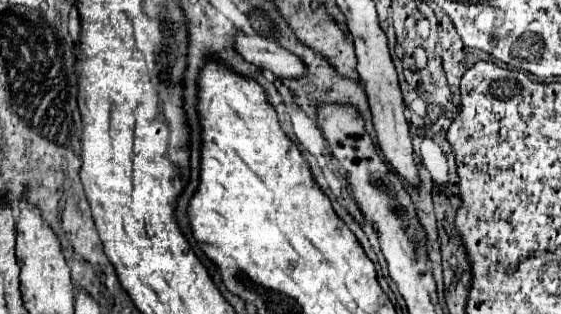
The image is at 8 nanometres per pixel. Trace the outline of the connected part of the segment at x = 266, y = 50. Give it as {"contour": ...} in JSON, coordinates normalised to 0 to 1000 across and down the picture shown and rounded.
{"contour":[[[421,99],[417,111],[417,156],[439,188],[442,201],[488,232],[492,245],[531,245],[538,239],[542,213],[538,194],[510,162],[506,150],[496,150],[485,124],[471,124],[467,111],[439,111],[431,99]]]}

